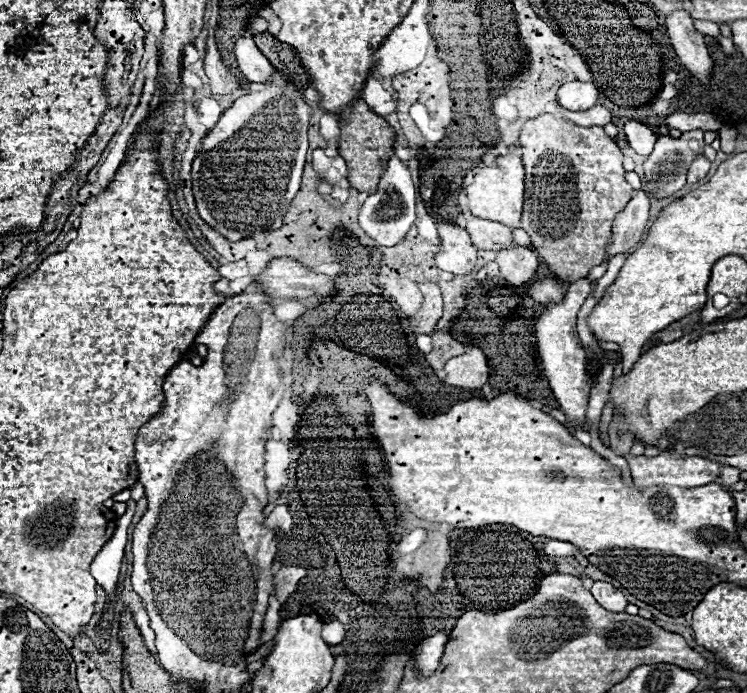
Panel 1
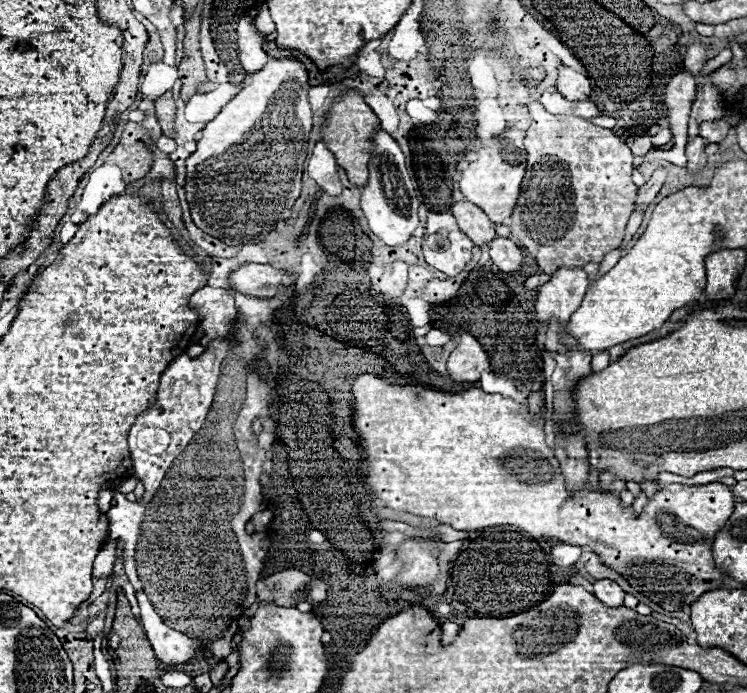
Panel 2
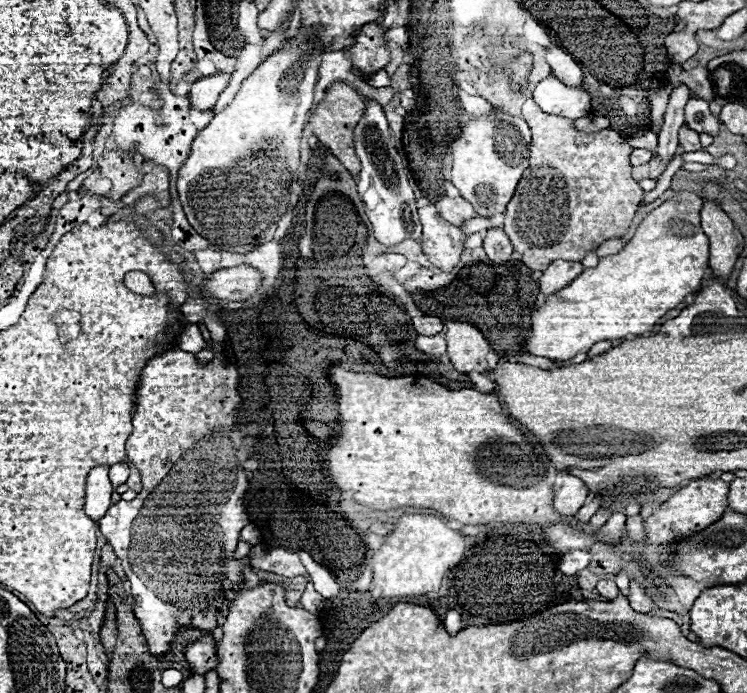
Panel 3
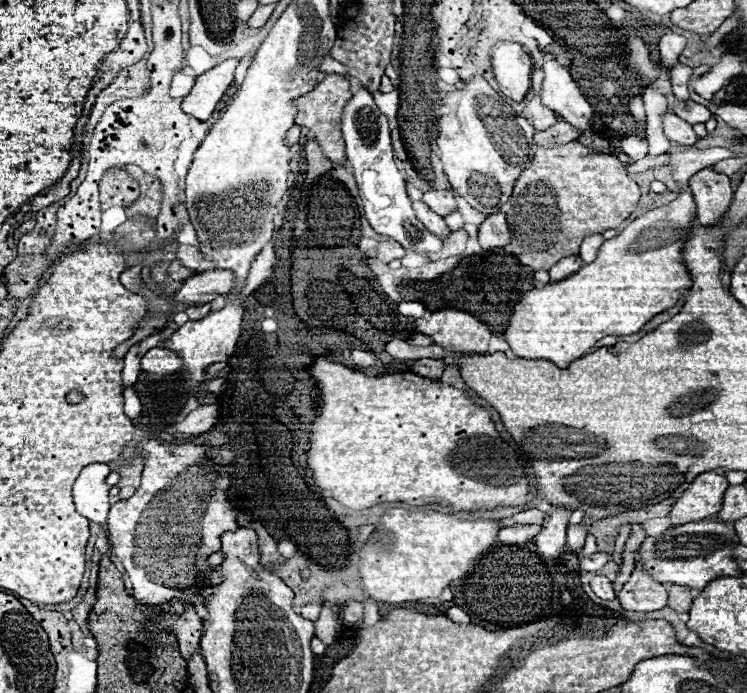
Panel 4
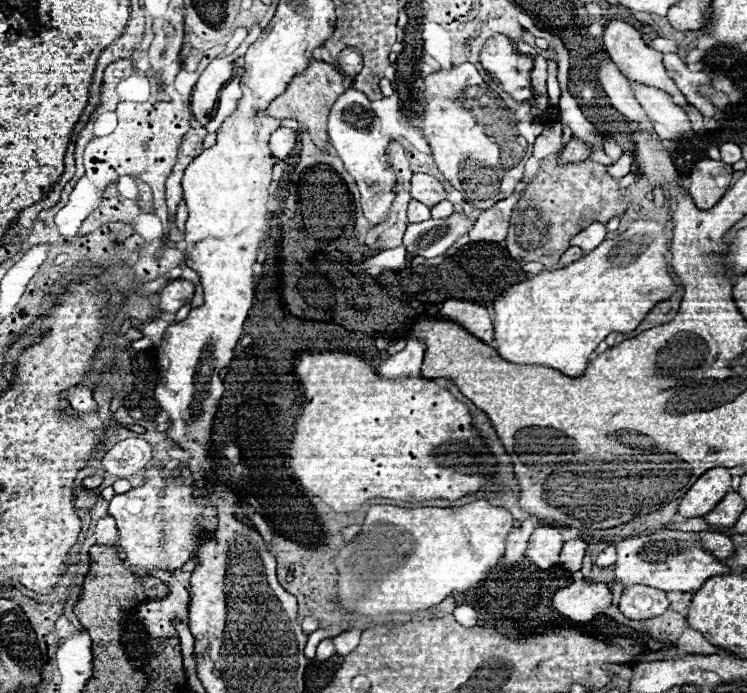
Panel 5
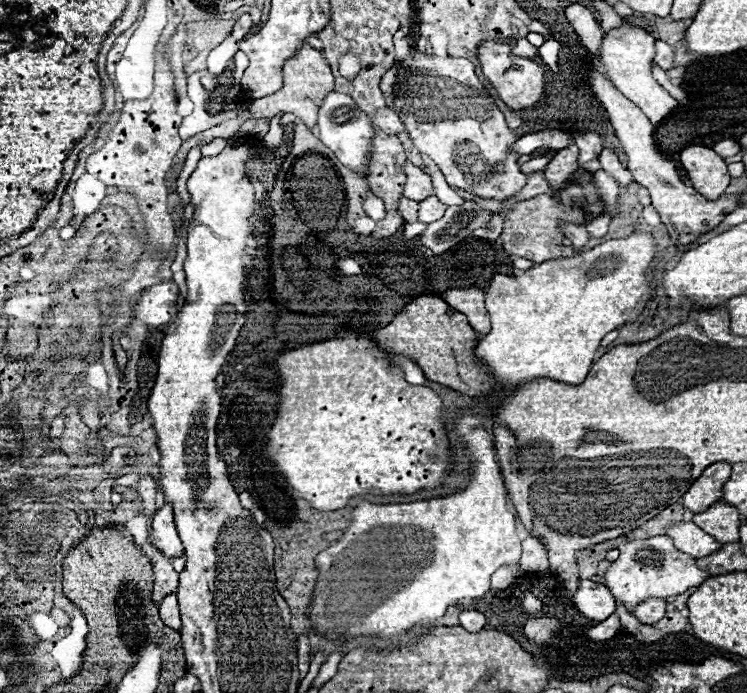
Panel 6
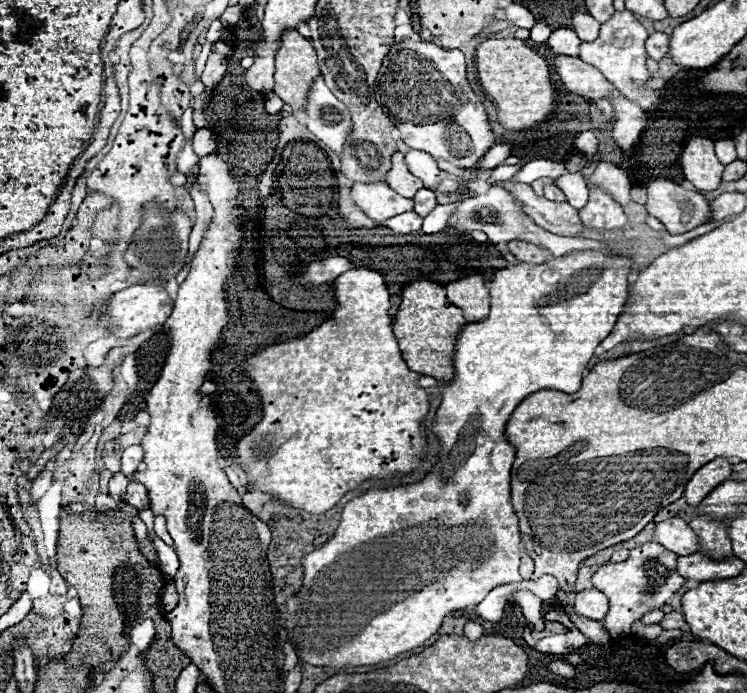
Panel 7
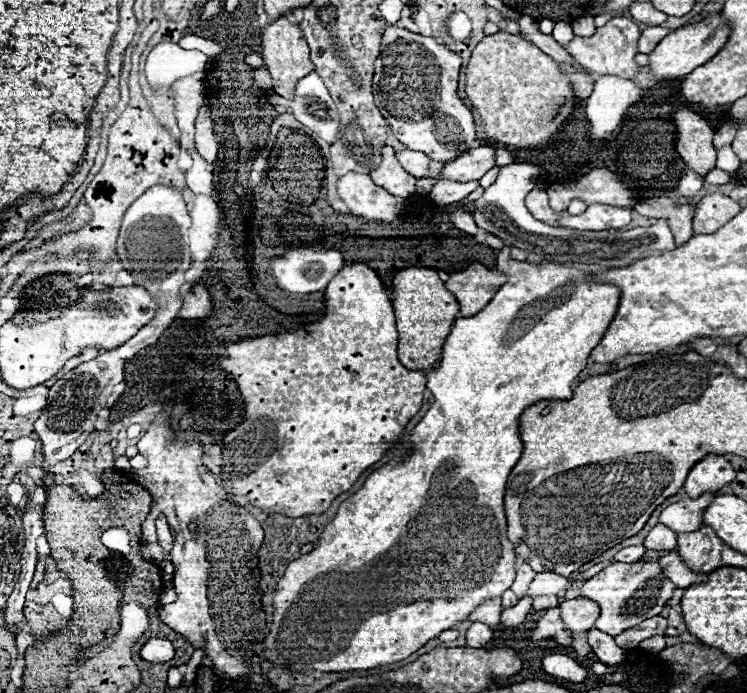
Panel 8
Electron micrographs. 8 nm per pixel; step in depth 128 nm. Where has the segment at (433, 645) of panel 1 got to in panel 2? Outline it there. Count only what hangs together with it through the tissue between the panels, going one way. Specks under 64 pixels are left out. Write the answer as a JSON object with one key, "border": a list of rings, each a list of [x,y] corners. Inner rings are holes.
{"border":[[[446,622],[446,624],[442,626],[442,644],[450,644],[450,642],[454,642],[458,630],[460,630],[458,624],[454,624],[454,622]]]}

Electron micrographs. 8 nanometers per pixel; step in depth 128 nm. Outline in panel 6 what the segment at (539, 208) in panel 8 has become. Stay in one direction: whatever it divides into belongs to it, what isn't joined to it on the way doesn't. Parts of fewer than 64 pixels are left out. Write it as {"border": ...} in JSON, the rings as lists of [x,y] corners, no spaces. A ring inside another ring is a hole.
{"border":[[[418,52],[416,64],[412,58],[404,62],[394,62],[392,68],[382,76],[380,90],[386,100],[386,106],[400,114],[412,144],[438,164],[450,186],[462,188],[482,198],[496,200],[508,200],[526,186],[526,176],[518,168],[518,154],[508,152],[508,146],[514,144],[522,134],[506,126],[502,112],[496,108],[494,100],[490,100],[486,88],[478,82],[474,74],[474,64],[468,58],[440,58]],[[560,224],[560,232],[564,232],[564,236],[572,242],[576,252],[580,252],[580,248],[588,242],[588,232],[584,224]]]}

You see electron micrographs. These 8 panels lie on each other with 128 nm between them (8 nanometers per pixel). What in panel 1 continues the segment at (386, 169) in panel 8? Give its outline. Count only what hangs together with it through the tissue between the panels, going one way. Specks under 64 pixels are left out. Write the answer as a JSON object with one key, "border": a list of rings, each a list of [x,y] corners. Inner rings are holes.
{"border":[[[464,214],[464,226],[472,236],[474,246],[480,250],[500,250],[514,246],[510,228],[504,224],[482,220],[472,214]]]}

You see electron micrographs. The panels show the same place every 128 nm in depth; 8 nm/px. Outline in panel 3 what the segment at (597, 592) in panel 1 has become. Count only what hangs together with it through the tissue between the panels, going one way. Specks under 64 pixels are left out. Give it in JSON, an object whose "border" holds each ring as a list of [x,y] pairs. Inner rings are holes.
{"border":[[[598,580],[596,582],[596,590],[600,596],[608,598],[608,600],[614,600],[618,596],[618,588],[614,584],[614,580]]]}

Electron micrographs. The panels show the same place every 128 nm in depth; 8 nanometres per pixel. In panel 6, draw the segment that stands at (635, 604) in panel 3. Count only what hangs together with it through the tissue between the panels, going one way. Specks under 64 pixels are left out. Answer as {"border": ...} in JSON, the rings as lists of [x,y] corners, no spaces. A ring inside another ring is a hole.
{"border":[[[646,600],[642,604],[638,604],[632,614],[642,622],[642,624],[656,624],[660,618],[664,618],[666,614],[666,602],[664,600]]]}

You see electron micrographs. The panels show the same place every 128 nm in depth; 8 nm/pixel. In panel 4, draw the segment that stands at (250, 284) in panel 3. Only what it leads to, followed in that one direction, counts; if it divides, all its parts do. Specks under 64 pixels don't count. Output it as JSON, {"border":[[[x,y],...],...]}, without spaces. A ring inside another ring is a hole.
{"border":[[[206,270],[194,274],[182,282],[182,288],[174,294],[174,302],[182,304],[202,304],[212,302],[216,296],[226,296],[234,286],[234,276],[230,270]]]}

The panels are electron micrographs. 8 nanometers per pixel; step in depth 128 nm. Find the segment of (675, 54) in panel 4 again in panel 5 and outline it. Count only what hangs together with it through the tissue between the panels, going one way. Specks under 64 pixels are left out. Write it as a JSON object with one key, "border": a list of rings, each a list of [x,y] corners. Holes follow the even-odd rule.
{"border":[[[656,38],[656,40],[652,40],[648,46],[662,53],[676,52],[676,48],[678,48],[672,40],[666,40],[666,38]]]}

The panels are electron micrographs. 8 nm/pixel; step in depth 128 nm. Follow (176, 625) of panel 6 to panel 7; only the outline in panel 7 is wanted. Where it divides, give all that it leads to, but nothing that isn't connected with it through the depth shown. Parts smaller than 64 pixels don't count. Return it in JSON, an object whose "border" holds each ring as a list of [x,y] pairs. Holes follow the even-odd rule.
{"border":[[[170,580],[170,582],[166,584],[166,590],[164,590],[164,596],[162,596],[162,610],[164,610],[164,612],[170,612],[170,610],[174,610],[176,602],[178,602],[178,594],[176,594],[176,586],[174,586],[174,582]]]}

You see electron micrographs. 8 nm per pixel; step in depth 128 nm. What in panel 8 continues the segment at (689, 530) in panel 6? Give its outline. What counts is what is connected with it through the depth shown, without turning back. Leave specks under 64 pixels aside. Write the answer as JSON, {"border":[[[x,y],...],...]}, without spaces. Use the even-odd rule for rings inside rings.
{"border":[[[656,524],[650,534],[644,538],[642,546],[646,550],[664,550],[664,552],[670,552],[670,550],[676,550],[676,534],[666,528],[664,524]]]}

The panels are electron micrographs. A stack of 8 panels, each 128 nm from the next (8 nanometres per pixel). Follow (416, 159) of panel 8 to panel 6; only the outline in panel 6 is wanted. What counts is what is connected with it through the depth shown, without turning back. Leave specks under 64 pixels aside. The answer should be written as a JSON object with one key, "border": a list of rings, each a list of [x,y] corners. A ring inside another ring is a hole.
{"border":[[[422,166],[422,170],[430,176],[432,186],[434,186],[434,194],[440,198],[442,204],[446,204],[446,206],[458,206],[458,204],[464,202],[464,200],[446,184],[444,176],[440,174],[440,170],[430,170],[428,166]]]}

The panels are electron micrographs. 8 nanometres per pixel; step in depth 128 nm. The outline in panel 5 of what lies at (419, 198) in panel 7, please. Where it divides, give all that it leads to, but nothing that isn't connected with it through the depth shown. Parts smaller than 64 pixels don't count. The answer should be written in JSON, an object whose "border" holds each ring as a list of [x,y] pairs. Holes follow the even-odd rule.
{"border":[[[448,200],[438,202],[436,206],[432,206],[432,208],[430,208],[432,218],[448,218],[452,212],[454,212],[454,206],[452,206]]]}

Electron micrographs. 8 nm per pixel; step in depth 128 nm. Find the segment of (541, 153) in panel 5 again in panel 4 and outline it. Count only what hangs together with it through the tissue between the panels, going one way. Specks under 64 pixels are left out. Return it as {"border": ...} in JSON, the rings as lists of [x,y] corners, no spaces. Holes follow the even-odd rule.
{"border":[[[556,122],[548,130],[536,132],[534,134],[534,144],[542,146],[542,148],[554,148],[554,146],[562,146],[562,144],[568,144],[568,142],[576,140],[580,134],[582,134],[582,130],[570,126],[568,122]]]}

